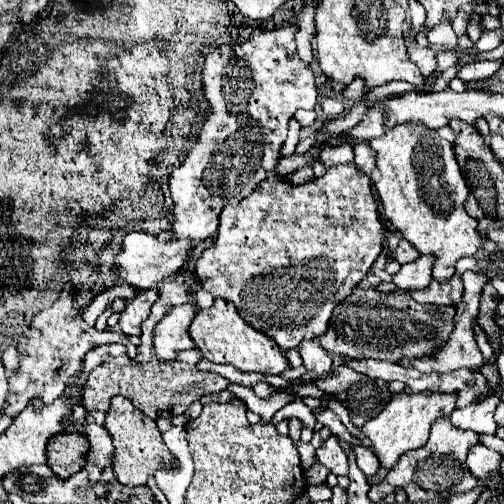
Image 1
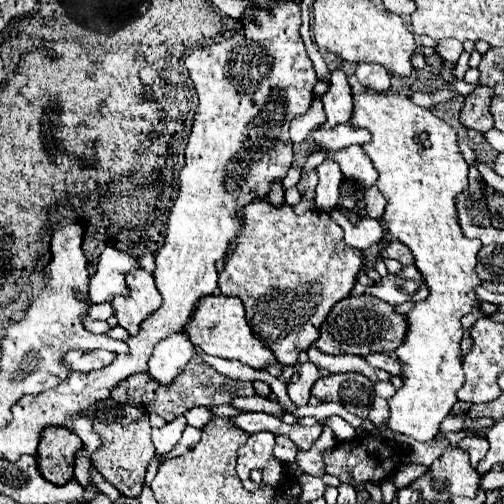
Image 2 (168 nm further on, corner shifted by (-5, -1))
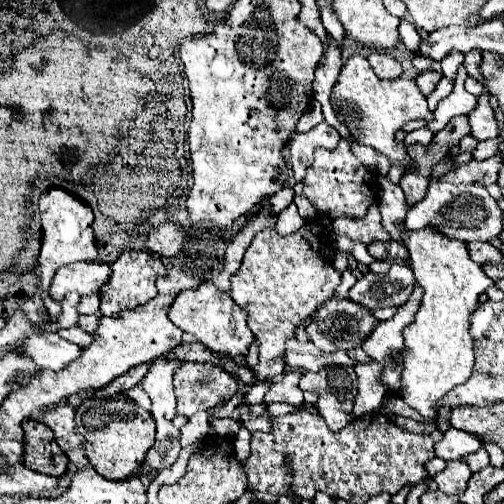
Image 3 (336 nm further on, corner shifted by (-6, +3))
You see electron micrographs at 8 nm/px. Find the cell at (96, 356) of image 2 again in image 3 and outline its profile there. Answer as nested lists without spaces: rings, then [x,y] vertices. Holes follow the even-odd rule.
[[[56,332],[32,334],[24,344],[24,354],[30,356],[40,368],[62,370],[66,364],[72,364],[82,356],[82,346],[64,340]]]

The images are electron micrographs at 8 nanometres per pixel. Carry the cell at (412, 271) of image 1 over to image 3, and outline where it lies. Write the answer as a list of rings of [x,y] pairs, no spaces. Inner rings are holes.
[[[392,264],[386,274],[364,274],[352,288],[350,300],[376,310],[386,306],[402,306],[414,292],[416,280],[408,264]]]

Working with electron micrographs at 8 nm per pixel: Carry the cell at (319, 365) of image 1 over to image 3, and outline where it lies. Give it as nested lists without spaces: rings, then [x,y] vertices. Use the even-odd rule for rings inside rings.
[[[292,370],[284,376],[278,376],[270,390],[266,392],[264,396],[264,402],[270,404],[270,402],[286,402],[286,404],[294,404],[294,406],[300,406],[304,400],[302,400],[302,390],[298,388],[298,380],[302,378],[302,370]]]

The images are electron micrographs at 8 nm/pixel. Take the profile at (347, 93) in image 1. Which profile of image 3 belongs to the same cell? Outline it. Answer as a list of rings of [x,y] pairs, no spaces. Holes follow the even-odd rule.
[[[372,52],[368,56],[368,62],[370,62],[374,74],[378,74],[382,80],[394,80],[394,78],[398,78],[402,74],[402,66],[390,54]]]

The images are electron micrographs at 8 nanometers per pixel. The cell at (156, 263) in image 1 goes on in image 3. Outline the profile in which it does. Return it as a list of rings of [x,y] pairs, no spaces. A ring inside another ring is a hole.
[[[78,262],[62,266],[54,276],[50,296],[60,302],[68,292],[78,292],[80,296],[96,294],[106,280],[110,280],[110,266],[106,262]]]

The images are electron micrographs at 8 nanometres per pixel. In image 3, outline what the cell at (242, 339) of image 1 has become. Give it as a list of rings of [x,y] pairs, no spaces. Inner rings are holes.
[[[212,282],[200,284],[196,290],[184,290],[178,294],[170,308],[170,320],[184,332],[192,334],[198,342],[208,346],[216,354],[224,354],[228,358],[246,356],[250,344],[256,342],[252,330],[246,324],[248,312],[234,304],[228,292],[218,290]]]

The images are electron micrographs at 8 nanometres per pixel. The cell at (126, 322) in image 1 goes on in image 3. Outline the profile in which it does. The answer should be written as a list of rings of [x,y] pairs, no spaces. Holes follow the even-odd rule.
[[[122,252],[120,258],[116,262],[110,264],[112,268],[112,278],[108,284],[104,284],[98,292],[100,296],[100,312],[104,316],[118,316],[126,310],[134,310],[136,306],[146,304],[148,300],[152,300],[156,296],[156,276],[164,276],[166,274],[166,266],[164,260],[160,256],[148,254],[148,252]]]

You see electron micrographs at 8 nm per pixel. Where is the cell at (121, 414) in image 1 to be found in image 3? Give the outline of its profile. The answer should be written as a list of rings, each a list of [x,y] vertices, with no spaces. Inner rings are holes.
[[[124,392],[110,398],[90,398],[76,408],[76,432],[86,438],[84,452],[94,470],[108,480],[126,480],[142,468],[146,452],[154,444],[154,420]]]

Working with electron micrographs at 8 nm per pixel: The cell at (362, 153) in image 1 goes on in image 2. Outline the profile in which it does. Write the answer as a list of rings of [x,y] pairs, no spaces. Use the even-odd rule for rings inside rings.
[[[349,146],[349,148],[339,150],[339,152],[315,152],[315,154],[311,154],[307,158],[305,166],[301,168],[301,178],[305,176],[305,172],[309,172],[311,168],[317,168],[325,160],[337,162],[341,166],[341,172],[345,178],[351,178],[351,180],[363,184],[365,188],[373,186],[379,178],[375,166],[371,164],[369,156],[363,152],[361,146]]]

